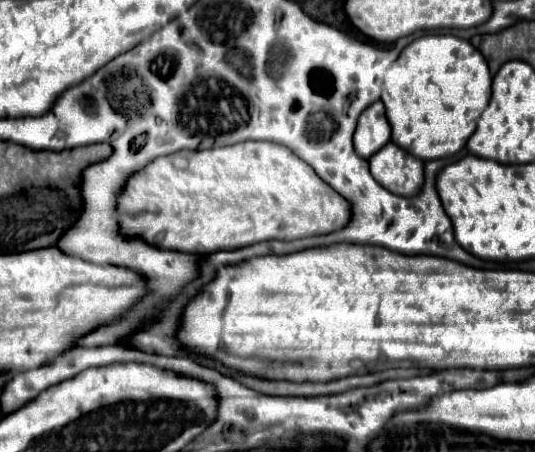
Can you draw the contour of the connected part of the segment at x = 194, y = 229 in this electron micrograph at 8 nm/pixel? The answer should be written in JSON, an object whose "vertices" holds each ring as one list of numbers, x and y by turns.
{"vertices":[[246,141,209,150,179,150,151,160,145,168,133,172,125,180,119,206,121,236,143,236,147,244,187,254,211,254,219,250,235,250,263,240,295,240,315,234,327,234,349,222,349,204,313,172,313,168,297,158,289,148,275,142]]}

